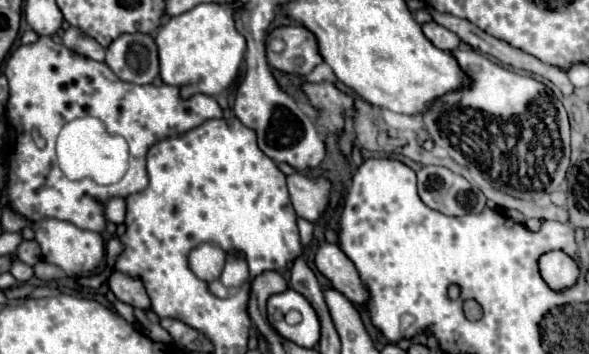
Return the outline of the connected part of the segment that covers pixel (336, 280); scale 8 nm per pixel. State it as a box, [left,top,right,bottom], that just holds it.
[314,242,368,306]

